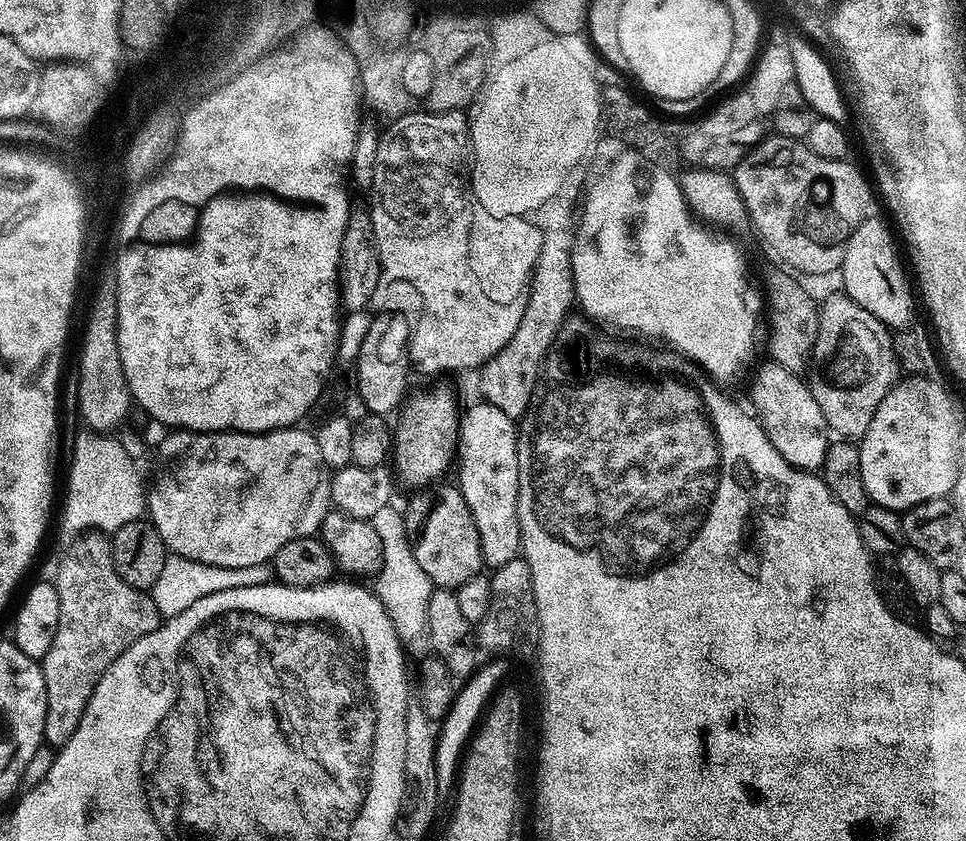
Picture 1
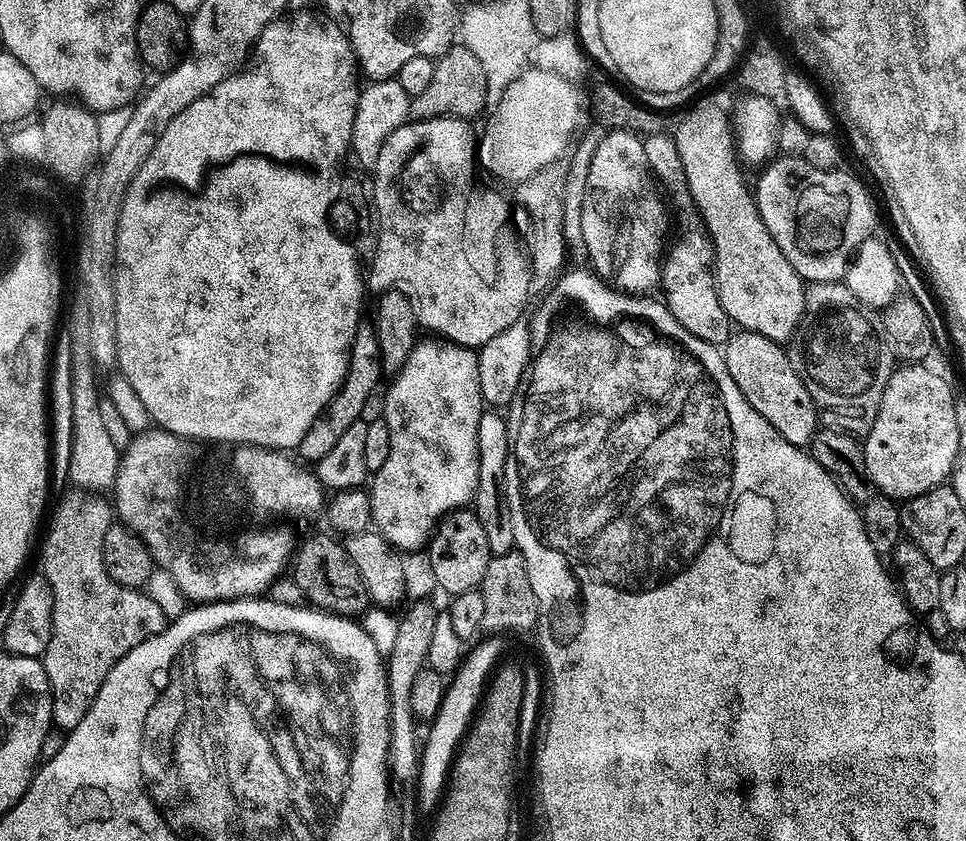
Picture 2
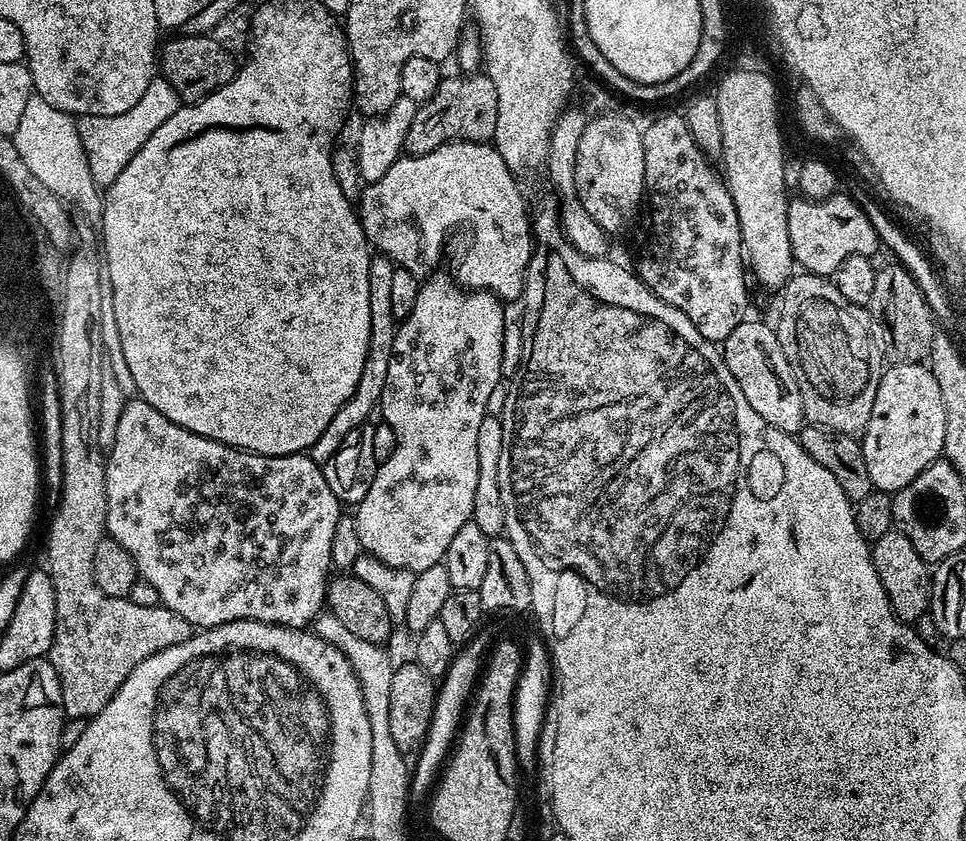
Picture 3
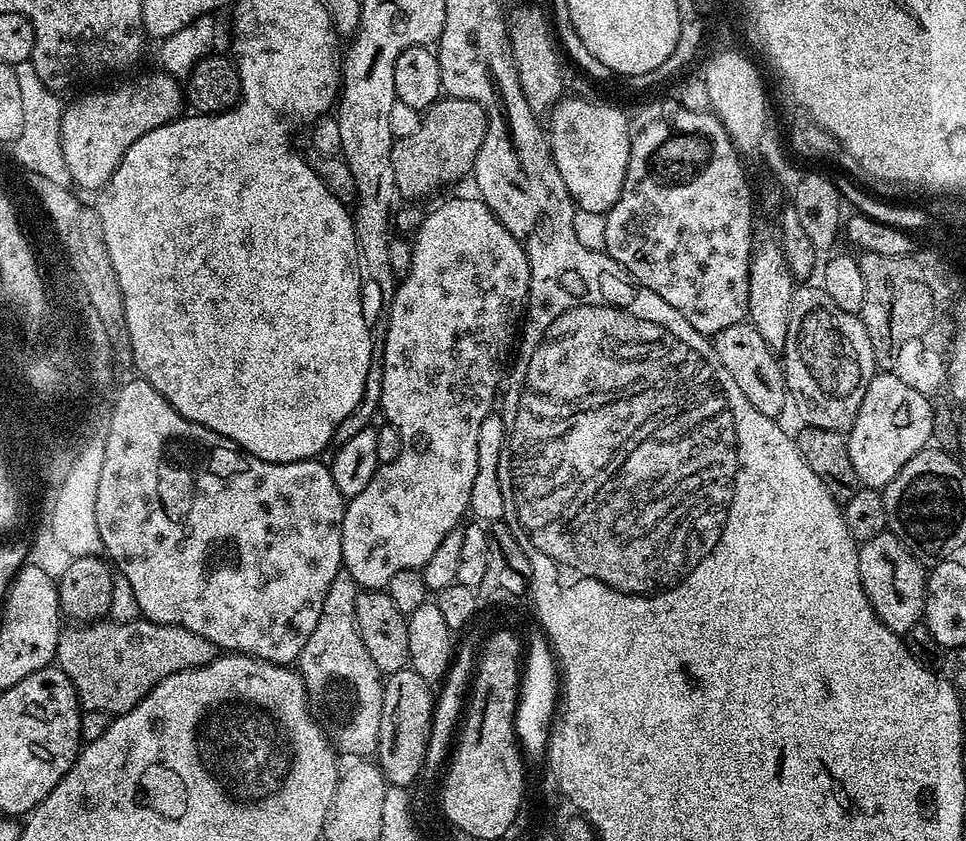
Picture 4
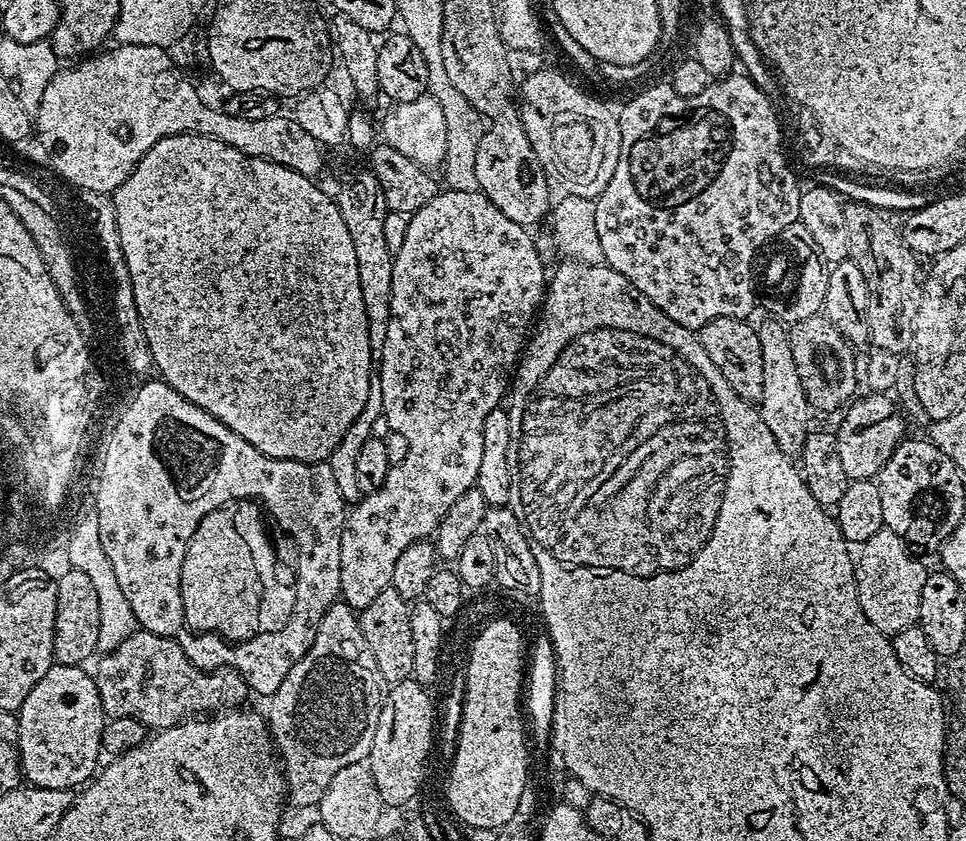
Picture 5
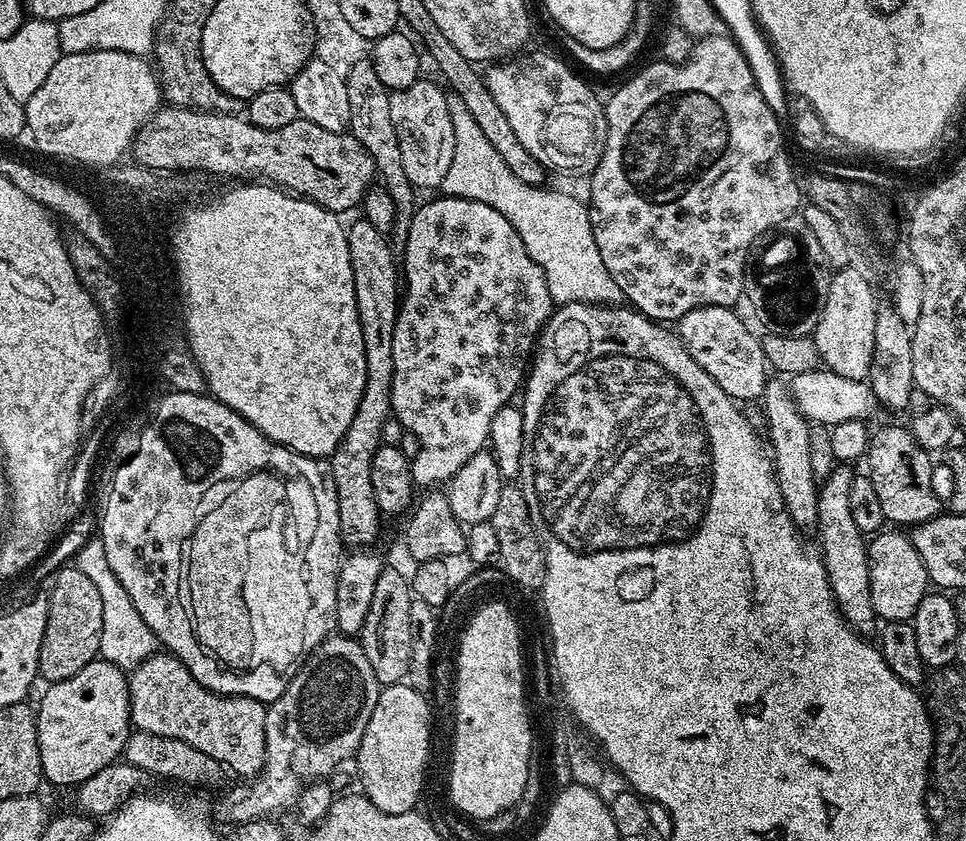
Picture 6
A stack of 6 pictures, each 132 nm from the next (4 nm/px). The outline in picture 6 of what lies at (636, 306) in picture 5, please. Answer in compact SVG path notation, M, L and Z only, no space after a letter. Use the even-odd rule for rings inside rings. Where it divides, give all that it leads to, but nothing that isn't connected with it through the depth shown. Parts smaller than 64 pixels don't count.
M586 303L559 305L538 337L526 380L540 380L540 388L544 388L548 396L555 396L560 372L564 372L564 380L570 380L596 367L597 363L608 365L612 359L628 360L627 354L620 352L620 340L632 340L632 336L636 336L636 340L652 340L652 344L664 344L668 352L672 352L672 348L684 348L671 327L644 316L631 306L620 307Z

